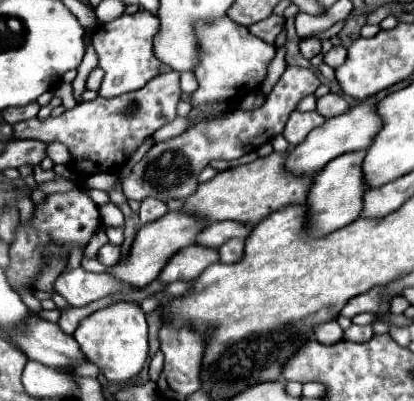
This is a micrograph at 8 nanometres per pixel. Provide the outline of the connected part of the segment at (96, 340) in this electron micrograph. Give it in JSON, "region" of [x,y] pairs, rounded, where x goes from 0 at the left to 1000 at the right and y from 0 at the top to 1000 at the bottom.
{"region":[[[287,751],[278,761],[220,781],[191,805],[176,840],[196,860],[210,895],[220,895],[220,905],[229,905],[263,950],[292,955],[326,940],[355,900],[355,800],[345,771],[326,756]]]}

